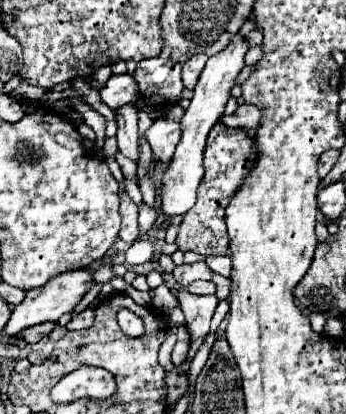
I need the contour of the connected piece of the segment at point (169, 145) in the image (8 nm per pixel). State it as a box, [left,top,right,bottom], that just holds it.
[144,119,180,167]

